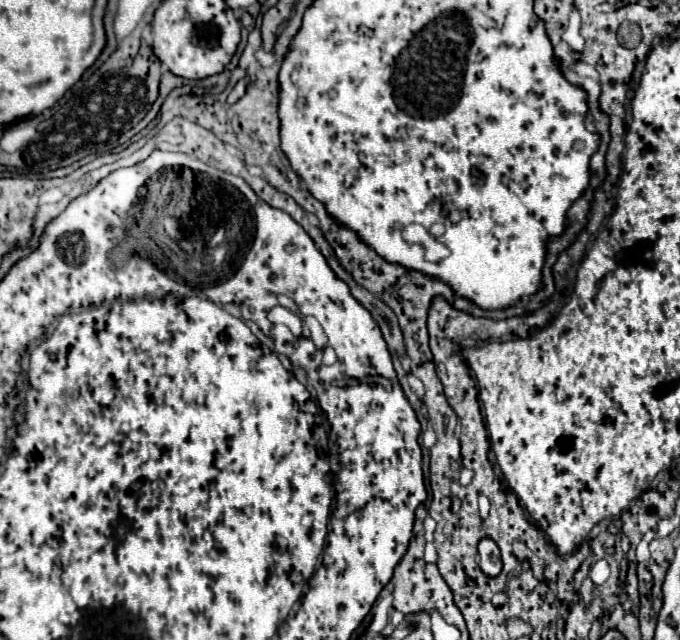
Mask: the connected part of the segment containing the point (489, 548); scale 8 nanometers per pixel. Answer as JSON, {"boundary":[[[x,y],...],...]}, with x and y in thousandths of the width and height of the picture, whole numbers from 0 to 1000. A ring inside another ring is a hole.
{"boundary":[[[709,841],[703,850],[703,866],[706,866],[706,888],[715,900],[726,903],[738,894],[738,875],[735,875],[735,859],[721,841]]]}

